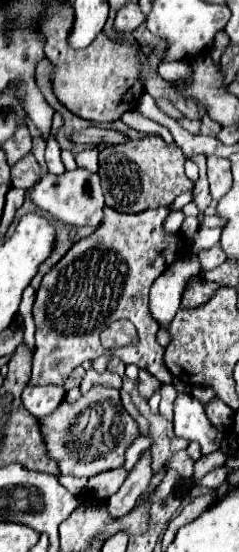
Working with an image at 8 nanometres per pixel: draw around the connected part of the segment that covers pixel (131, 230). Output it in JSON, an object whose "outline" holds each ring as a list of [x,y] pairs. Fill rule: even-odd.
{"outline":[[[106,207],[100,227],[90,237],[78,241],[42,279],[32,309],[36,321],[36,351],[30,383],[62,385],[74,367],[104,353],[146,369],[160,383],[172,383],[174,377],[168,375],[164,367],[164,349],[156,343],[158,323],[148,309],[148,291],[156,277],[188,255],[182,233],[168,233],[164,229],[168,215],[170,207],[142,211],[140,215],[124,215]],[[116,319],[128,319],[136,327],[138,341],[108,351],[100,345],[100,331]]]}

